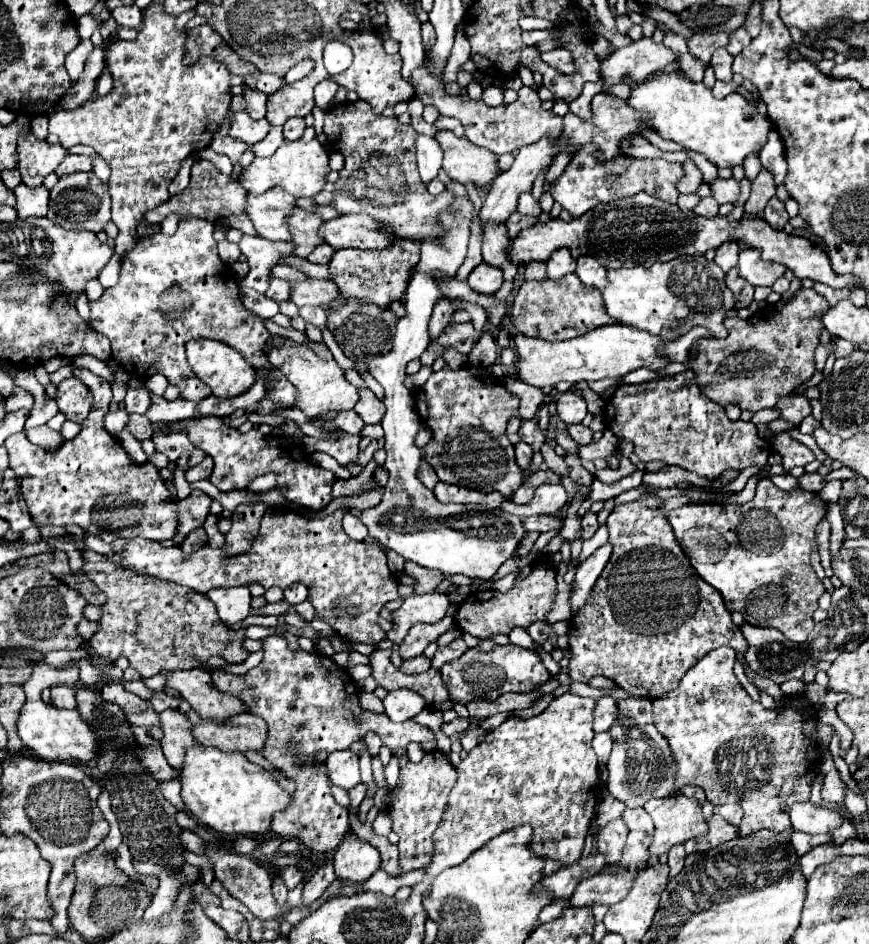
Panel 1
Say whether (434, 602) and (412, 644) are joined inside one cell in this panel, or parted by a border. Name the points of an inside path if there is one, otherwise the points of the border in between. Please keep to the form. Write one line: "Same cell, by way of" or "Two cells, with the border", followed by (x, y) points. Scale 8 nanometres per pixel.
Two cells, with the border (400, 644), (415, 625), (435, 624), (447, 616)

